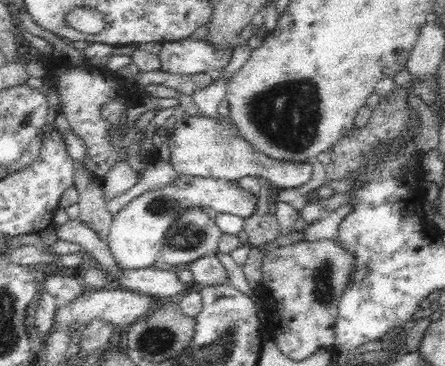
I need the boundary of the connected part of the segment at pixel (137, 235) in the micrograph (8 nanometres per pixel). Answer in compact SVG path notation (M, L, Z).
M179 175L175 182L146 191L125 205L113 216L106 240L117 265L126 269L148 268L159 258L168 227L188 207L200 207L203 210L210 207L217 213L238 215L246 219L254 213L257 198L228 180Z

